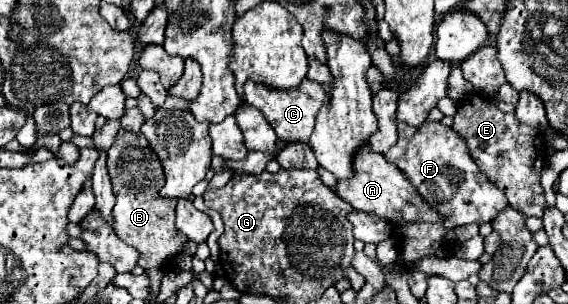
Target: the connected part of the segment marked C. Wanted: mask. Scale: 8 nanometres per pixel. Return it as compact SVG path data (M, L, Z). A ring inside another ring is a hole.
M305 79L301 83L301 87L295 89L295 91L267 89L263 85L257 85L253 81L247 81L247 85L245 85L245 101L249 105L257 107L267 117L267 121L271 123L271 127L275 129L275 133L277 133L277 137L281 141L307 145L309 143L309 137L311 137L311 131L313 131L313 125L315 125L315 115L319 113L319 109L323 105L329 105L329 95L323 89L323 85L313 83L309 79Z

